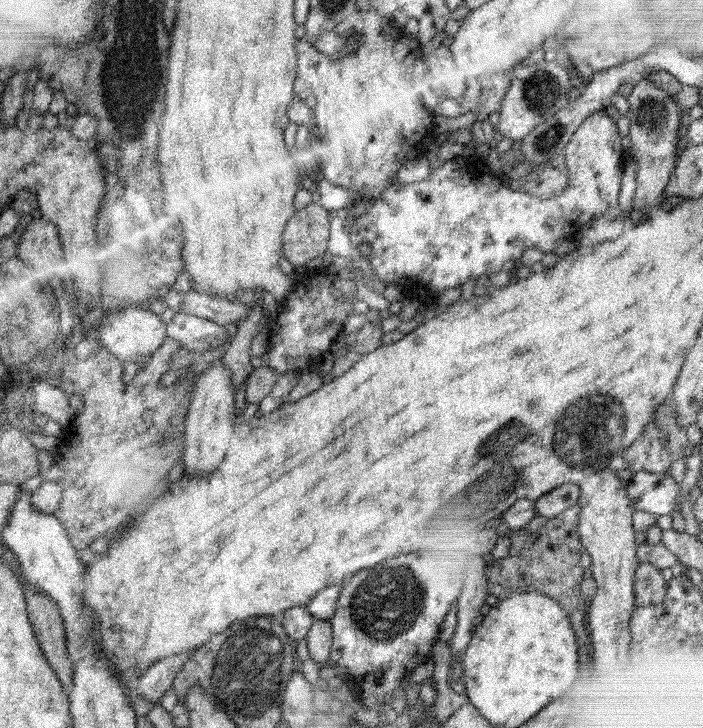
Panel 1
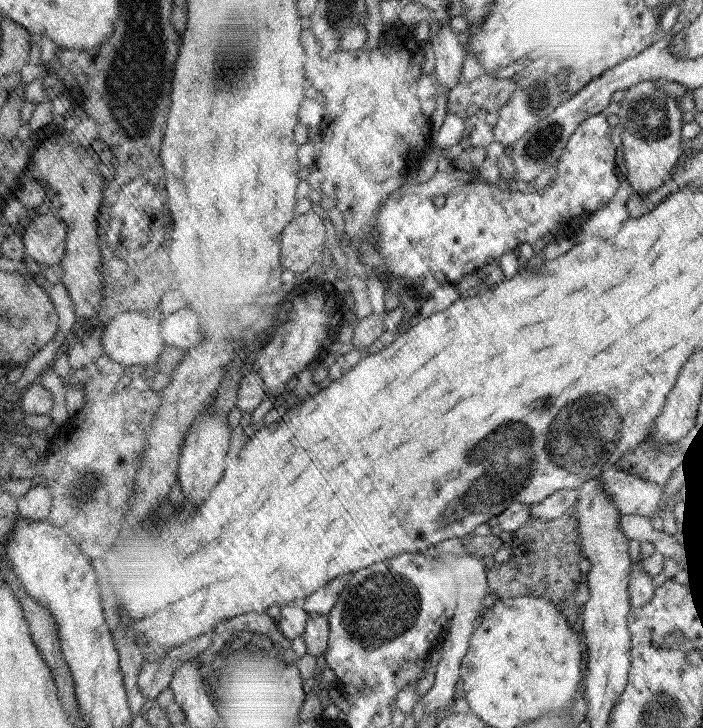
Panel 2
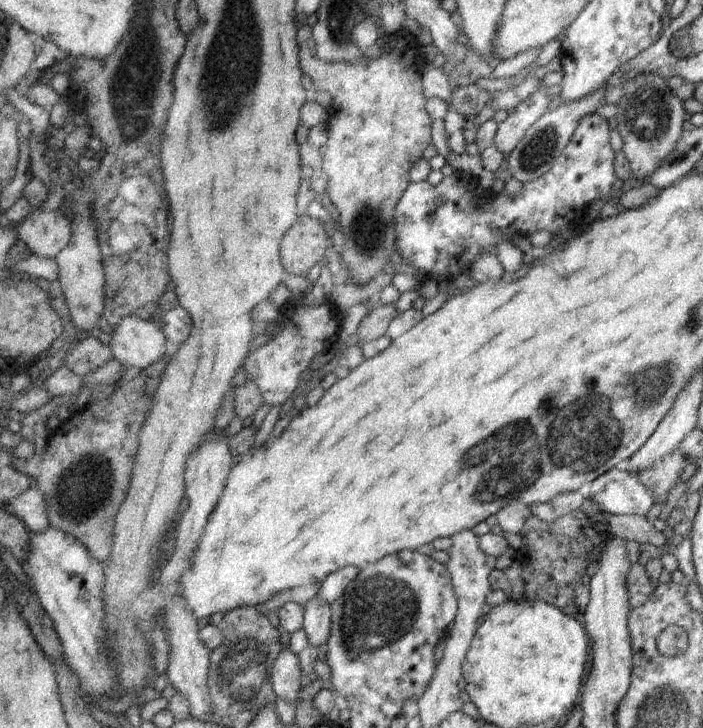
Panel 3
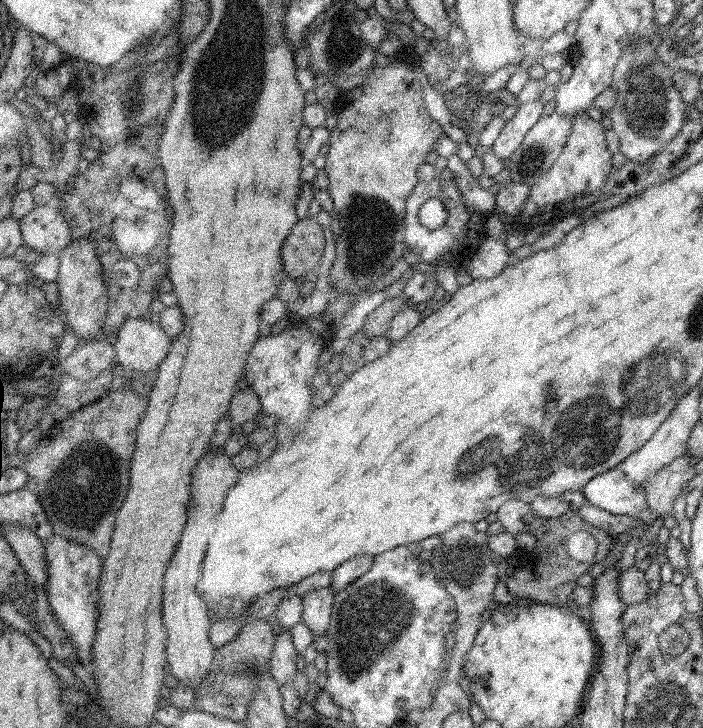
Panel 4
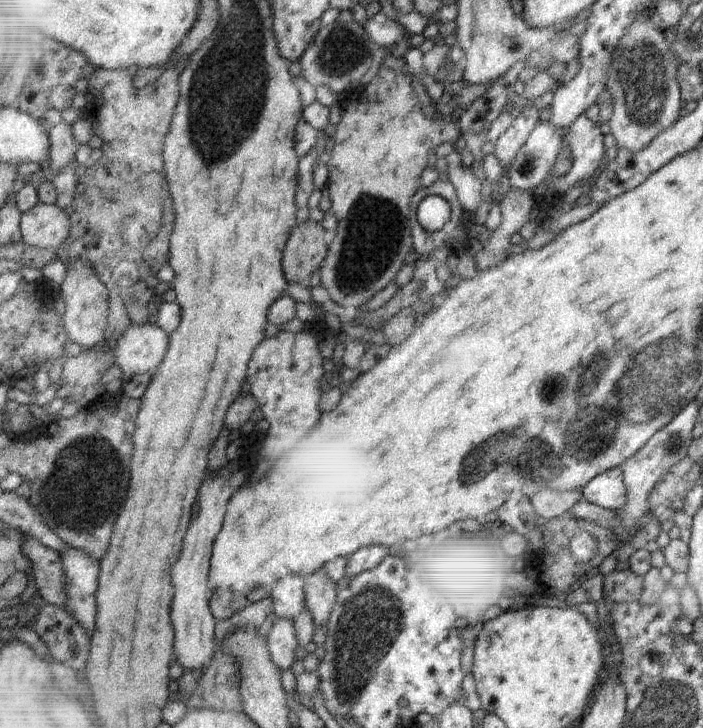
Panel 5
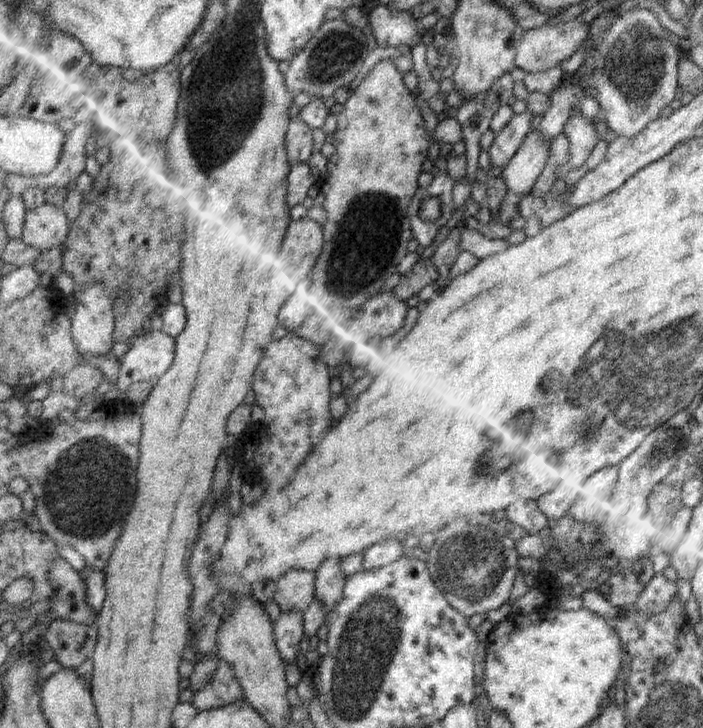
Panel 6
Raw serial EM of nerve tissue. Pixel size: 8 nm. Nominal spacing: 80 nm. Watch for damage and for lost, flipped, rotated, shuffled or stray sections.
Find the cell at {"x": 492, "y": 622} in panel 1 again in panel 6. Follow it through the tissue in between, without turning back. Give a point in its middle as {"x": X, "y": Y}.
{"x": 553, "y": 672}

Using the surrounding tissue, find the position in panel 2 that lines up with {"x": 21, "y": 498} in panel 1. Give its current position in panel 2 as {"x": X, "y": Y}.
{"x": 15, "y": 501}

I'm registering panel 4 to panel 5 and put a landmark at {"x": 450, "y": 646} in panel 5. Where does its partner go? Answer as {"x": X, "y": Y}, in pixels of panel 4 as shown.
{"x": 450, "y": 646}

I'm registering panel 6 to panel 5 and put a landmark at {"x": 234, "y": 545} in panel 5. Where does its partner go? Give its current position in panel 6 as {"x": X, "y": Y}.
{"x": 239, "y": 549}

